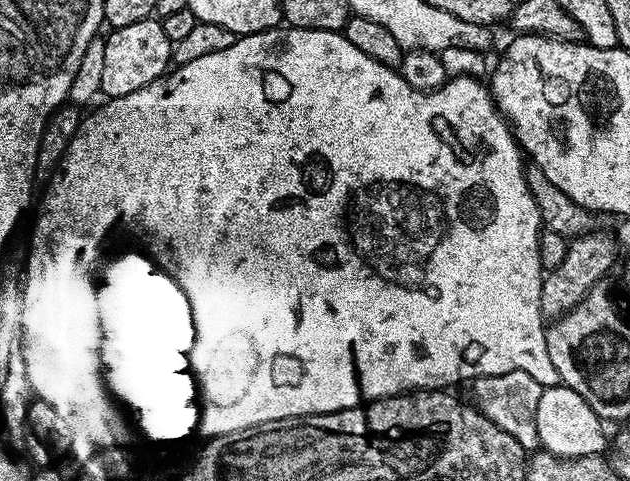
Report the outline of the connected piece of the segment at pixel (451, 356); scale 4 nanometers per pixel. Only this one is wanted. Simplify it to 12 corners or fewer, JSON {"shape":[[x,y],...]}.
{"shape":[[234,39],[82,119],[94,449],[558,383],[480,79]]}

